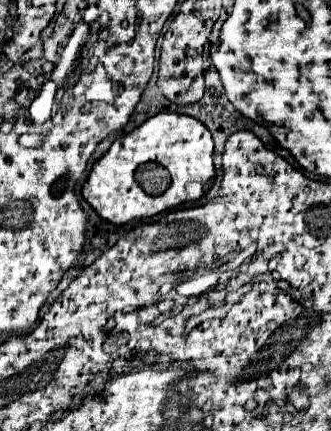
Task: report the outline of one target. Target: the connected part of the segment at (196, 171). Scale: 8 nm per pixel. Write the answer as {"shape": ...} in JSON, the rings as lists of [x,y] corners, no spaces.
{"shape":[[[160,112],[110,146],[92,166],[88,180],[82,184],[82,196],[102,220],[112,224],[156,216],[208,192],[214,178],[212,150],[210,130],[200,120]]]}

